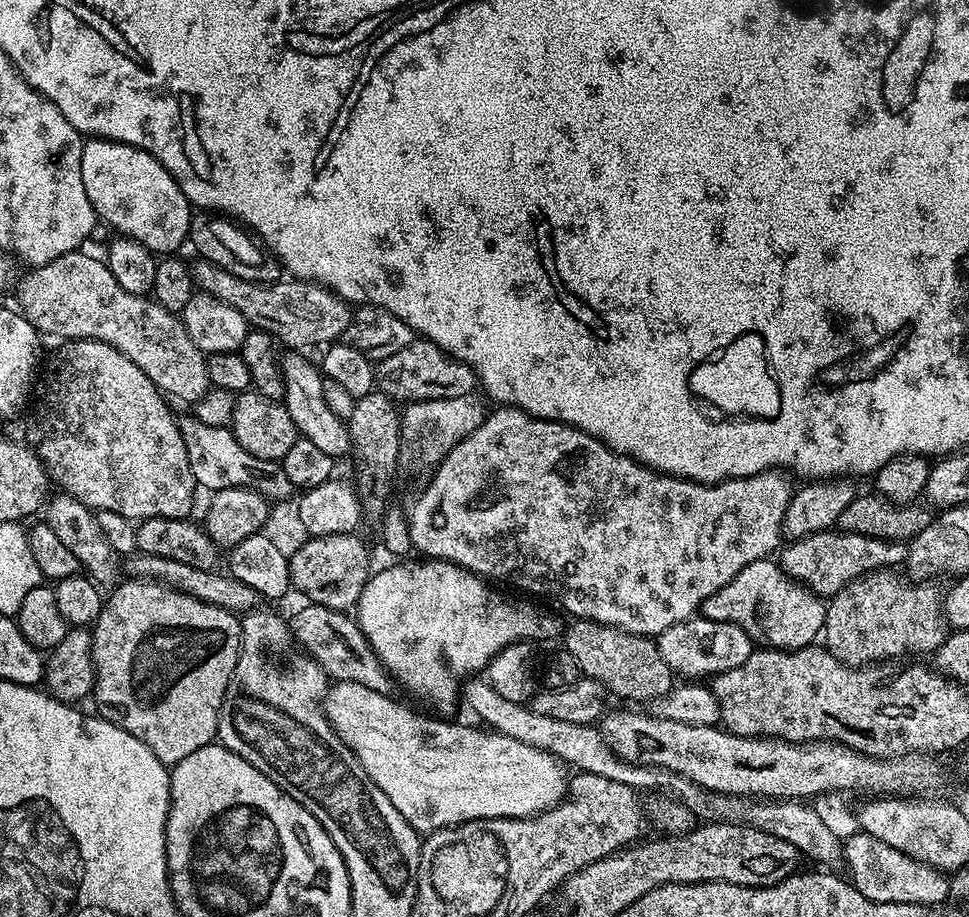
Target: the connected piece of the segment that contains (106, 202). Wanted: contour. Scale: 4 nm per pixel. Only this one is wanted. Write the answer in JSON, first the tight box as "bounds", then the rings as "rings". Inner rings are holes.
{"bounds":[82,138,194,254],"rings":[[[88,138],[82,150],[82,186],[86,186],[86,198],[90,198],[90,206],[94,206],[97,217],[104,220],[121,237],[142,242],[151,252],[172,254],[189,239],[192,230],[194,205],[188,201],[186,194],[178,186],[178,182],[146,150],[123,144],[120,140],[102,140]]]}

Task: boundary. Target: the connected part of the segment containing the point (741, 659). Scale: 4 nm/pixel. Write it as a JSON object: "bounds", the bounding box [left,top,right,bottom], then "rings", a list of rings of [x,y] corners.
{"bounds":[656,614,754,678],"rings":[[[702,614],[670,626],[658,637],[656,645],[662,658],[666,658],[666,666],[670,666],[673,673],[680,678],[700,678],[696,676],[711,678],[717,676],[719,672],[734,670],[734,666],[742,666],[754,650],[750,634],[746,634],[746,630],[742,630],[742,626],[734,626],[734,622],[714,622],[706,619]]]}

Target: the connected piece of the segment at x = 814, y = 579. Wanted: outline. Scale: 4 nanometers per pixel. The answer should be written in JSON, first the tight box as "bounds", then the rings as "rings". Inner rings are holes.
{"bounds":[778,530,909,598],"rings":[[[829,530],[811,533],[809,536],[785,543],[779,553],[778,563],[791,580],[803,584],[816,596],[831,598],[851,580],[856,580],[867,572],[892,570],[903,565],[908,558],[908,550],[909,545],[899,540],[875,540],[862,534]]]}

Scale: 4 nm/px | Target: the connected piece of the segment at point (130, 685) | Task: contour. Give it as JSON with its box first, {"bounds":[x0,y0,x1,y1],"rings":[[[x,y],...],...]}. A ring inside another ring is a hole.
{"bounds":[91,578,241,766],"rings":[[[128,578],[117,583],[116,587],[107,593],[105,602],[100,608],[96,623],[91,625],[92,657],[96,667],[96,687],[94,689],[95,711],[104,720],[116,724],[122,730],[134,734],[138,742],[150,746],[150,750],[165,766],[174,766],[182,762],[182,758],[190,758],[194,750],[202,750],[202,746],[213,743],[217,739],[216,727],[220,717],[220,707],[228,689],[230,678],[234,674],[234,666],[240,657],[240,622],[241,617],[235,612],[228,612],[213,604],[204,604],[198,598],[187,596],[176,588],[168,588],[165,584],[157,584],[155,580]]]}

